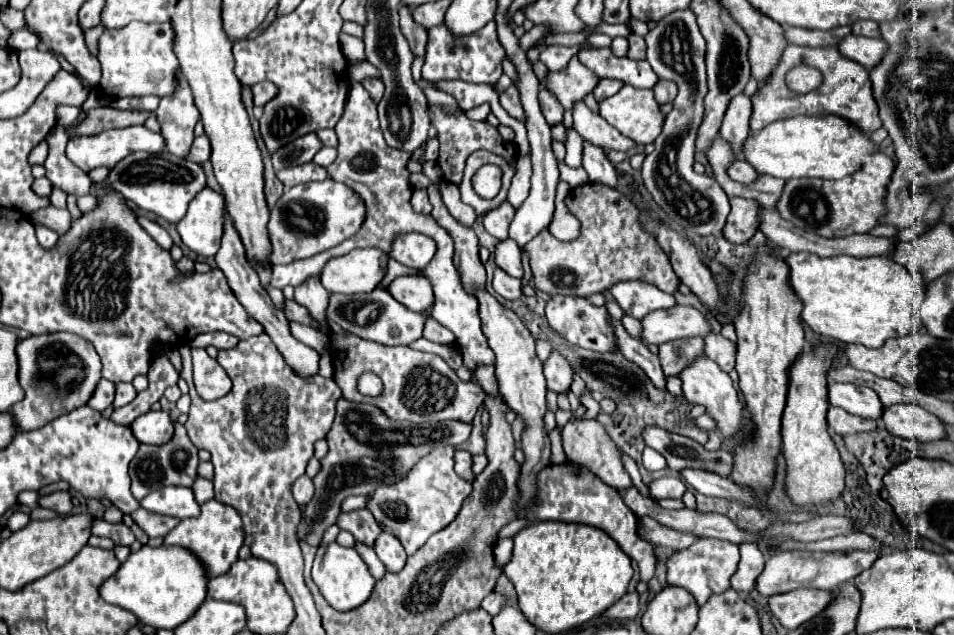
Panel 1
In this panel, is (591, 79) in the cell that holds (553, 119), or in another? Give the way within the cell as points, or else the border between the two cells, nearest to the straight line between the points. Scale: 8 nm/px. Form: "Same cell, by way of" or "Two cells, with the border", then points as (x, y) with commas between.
Two cells, with the border (540, 85), (545, 87), (550, 93), (553, 93), (565, 110)

